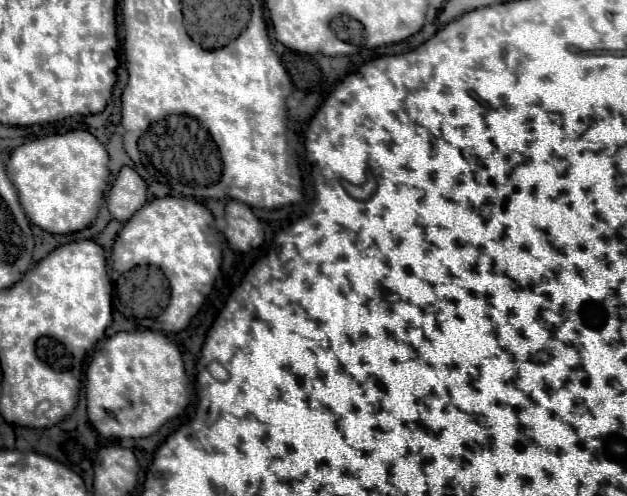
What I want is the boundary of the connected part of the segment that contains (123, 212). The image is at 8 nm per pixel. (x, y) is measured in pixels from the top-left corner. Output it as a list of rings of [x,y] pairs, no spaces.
[[[121,168],[107,196],[107,208],[119,222],[127,222],[147,202],[147,184],[133,168]]]

